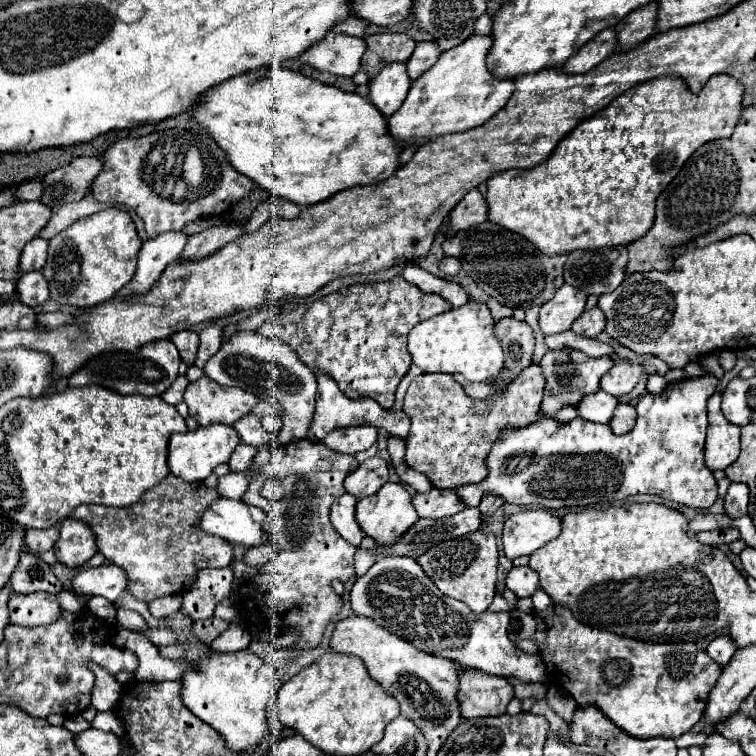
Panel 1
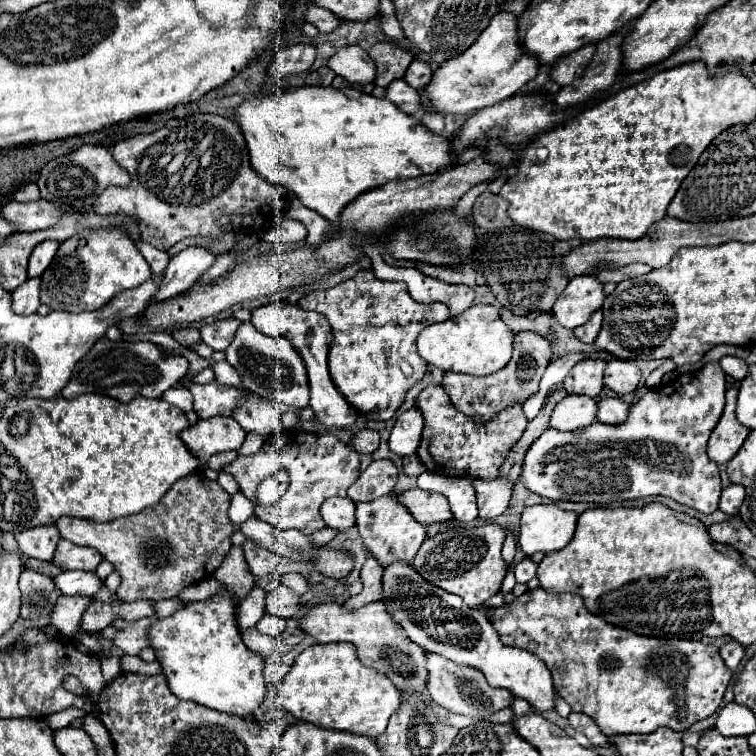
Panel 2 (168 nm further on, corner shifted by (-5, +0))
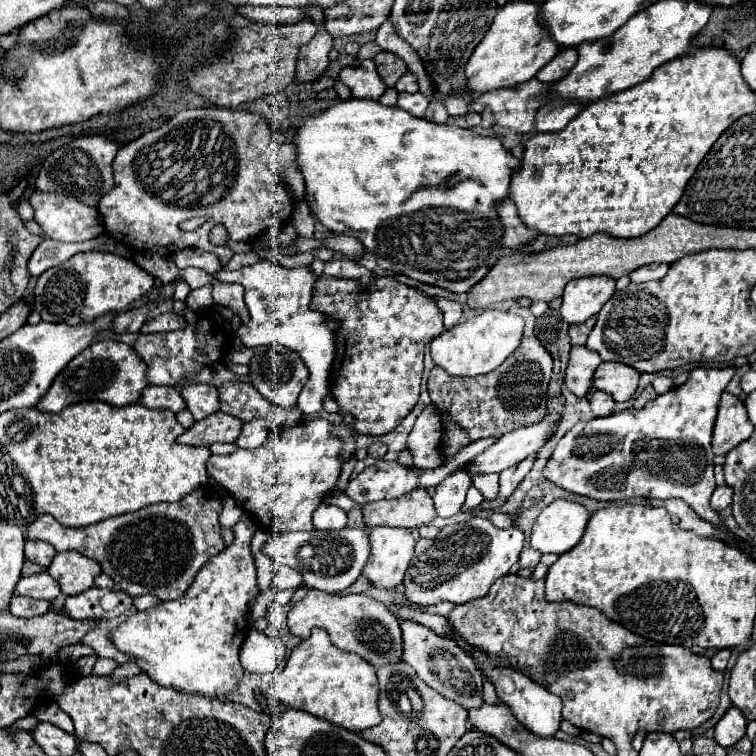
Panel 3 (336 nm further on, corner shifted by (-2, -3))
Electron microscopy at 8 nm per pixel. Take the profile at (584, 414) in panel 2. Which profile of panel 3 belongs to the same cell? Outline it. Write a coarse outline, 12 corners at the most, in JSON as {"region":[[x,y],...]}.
{"region":[[548,412],[534,426],[504,434],[466,466],[468,474],[502,472],[536,454],[562,422]]}

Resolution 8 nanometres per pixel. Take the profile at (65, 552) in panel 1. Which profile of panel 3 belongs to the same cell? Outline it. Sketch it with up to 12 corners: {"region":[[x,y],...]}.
{"region":[[56,552],[48,574],[64,594],[94,586],[100,564],[80,552]]}

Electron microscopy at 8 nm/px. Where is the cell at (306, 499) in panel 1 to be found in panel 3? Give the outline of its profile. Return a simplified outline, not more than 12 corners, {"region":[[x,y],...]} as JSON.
{"region":[[328,420],[210,456],[208,474],[268,530],[310,532],[338,488]]}

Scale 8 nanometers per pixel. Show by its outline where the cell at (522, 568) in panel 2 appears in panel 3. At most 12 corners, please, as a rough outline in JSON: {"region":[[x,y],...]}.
{"region":[[526,546],[520,554],[520,568],[534,568],[540,554]]}

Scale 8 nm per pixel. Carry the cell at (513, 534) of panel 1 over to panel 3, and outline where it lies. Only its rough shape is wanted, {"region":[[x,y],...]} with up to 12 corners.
{"region":[[554,500],[536,518],[530,546],[542,554],[574,548],[590,512]]}

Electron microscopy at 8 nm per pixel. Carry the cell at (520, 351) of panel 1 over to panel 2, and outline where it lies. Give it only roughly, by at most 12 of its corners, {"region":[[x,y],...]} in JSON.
{"region":[[531,331],[489,377],[443,375],[455,409],[487,423],[539,391],[551,343]]}

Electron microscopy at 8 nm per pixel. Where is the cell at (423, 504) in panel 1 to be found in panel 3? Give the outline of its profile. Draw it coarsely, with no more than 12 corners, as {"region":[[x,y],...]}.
{"region":[[426,490],[362,506],[366,526],[418,528],[436,518]]}

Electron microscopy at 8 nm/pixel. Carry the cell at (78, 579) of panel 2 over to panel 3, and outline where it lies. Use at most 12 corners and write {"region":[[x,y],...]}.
{"region":[[48,572],[20,578],[14,594],[56,600],[62,594]]}

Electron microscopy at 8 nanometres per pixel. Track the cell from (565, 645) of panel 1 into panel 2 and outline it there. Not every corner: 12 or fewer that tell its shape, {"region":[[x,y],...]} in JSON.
{"region":[[537,587],[487,617],[605,735],[687,731],[731,671]]}

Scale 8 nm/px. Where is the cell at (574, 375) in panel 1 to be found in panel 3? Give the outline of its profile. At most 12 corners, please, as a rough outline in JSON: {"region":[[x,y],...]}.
{"region":[[574,346],[566,370],[566,388],[584,398],[602,360]]}

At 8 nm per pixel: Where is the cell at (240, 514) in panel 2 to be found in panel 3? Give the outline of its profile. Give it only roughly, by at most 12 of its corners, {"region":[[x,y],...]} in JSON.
{"region":[[244,514],[180,598],[112,642],[160,686],[238,688],[258,594]]}

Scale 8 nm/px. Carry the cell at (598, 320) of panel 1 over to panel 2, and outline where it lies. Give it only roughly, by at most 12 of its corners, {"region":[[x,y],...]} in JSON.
{"region":[[595,311],[585,325],[573,329],[581,343],[593,343],[603,313]]}

